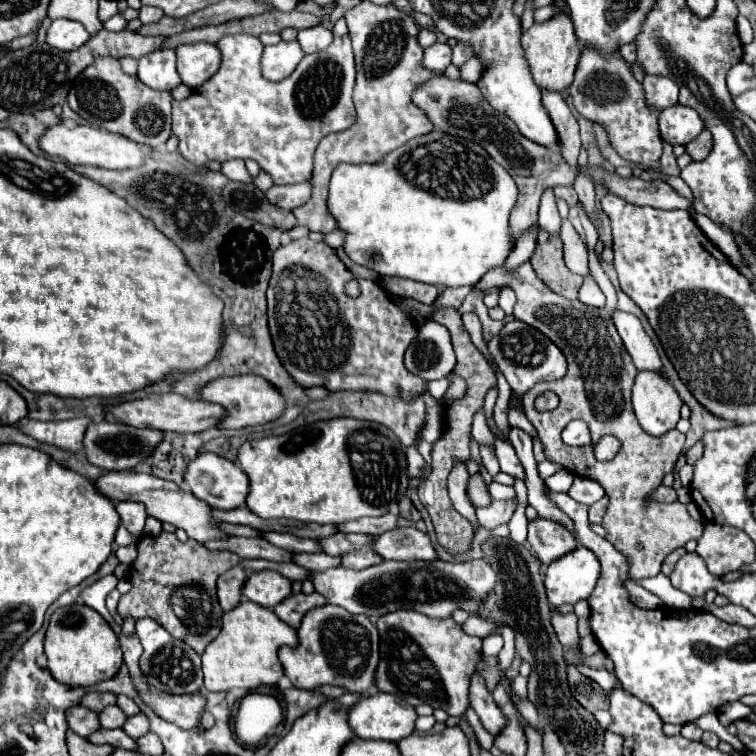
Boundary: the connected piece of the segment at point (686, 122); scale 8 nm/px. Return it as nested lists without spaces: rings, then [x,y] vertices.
[[[672,105],[660,113],[660,133],[670,145],[688,145],[704,129],[700,115],[686,105]]]

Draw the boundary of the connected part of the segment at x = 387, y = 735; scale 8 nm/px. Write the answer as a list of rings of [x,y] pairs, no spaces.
[[[374,693],[348,709],[348,725],[362,739],[400,741],[414,731],[416,711],[396,695]]]

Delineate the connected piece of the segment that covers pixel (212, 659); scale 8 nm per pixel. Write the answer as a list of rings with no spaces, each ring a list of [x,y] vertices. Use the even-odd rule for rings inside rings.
[[[244,599],[238,607],[222,615],[220,635],[206,647],[202,655],[204,685],[208,691],[230,689],[256,689],[260,685],[276,685],[282,677],[282,665],[278,661],[278,649],[282,645],[296,647],[296,629],[284,625],[272,609],[256,605]]]

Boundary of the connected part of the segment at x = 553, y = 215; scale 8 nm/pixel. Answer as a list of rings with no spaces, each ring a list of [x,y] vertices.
[[[544,189],[542,193],[542,201],[540,201],[540,217],[538,223],[544,231],[558,235],[560,233],[560,215],[556,209],[556,201],[554,201],[554,191],[552,189]]]

